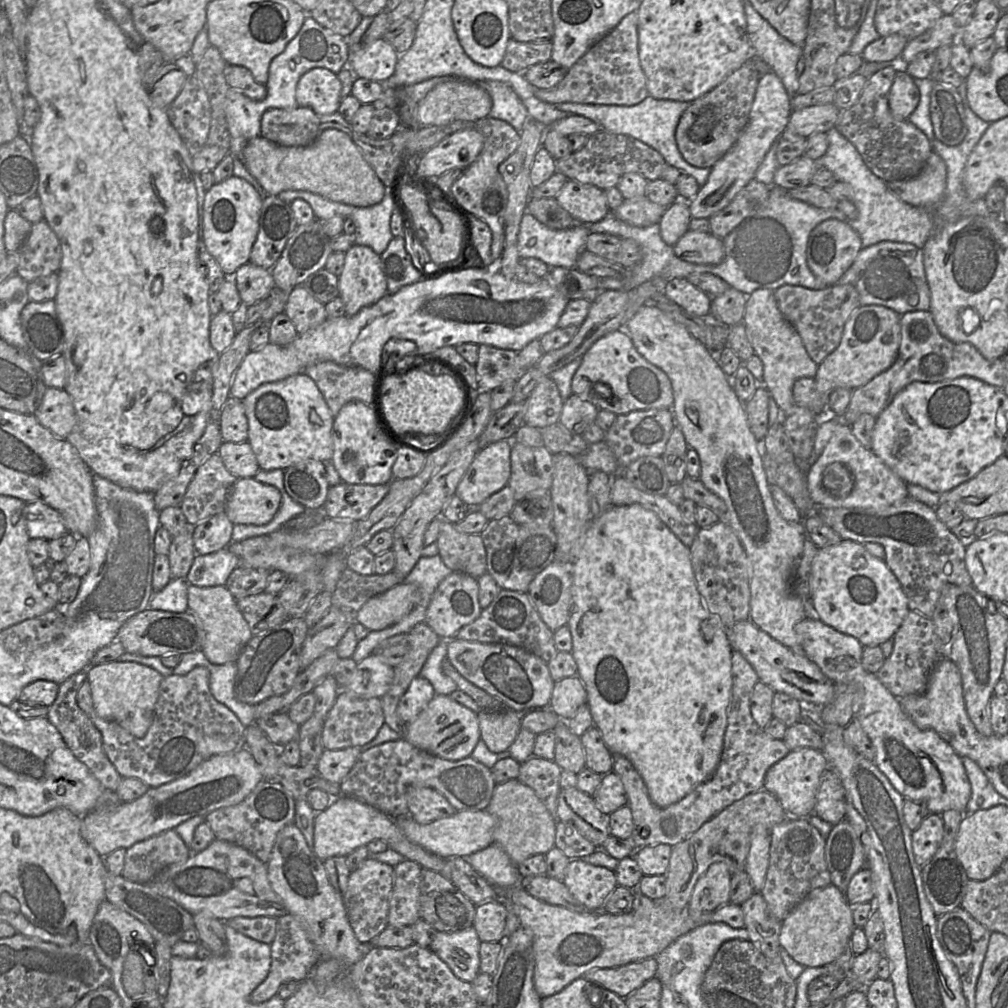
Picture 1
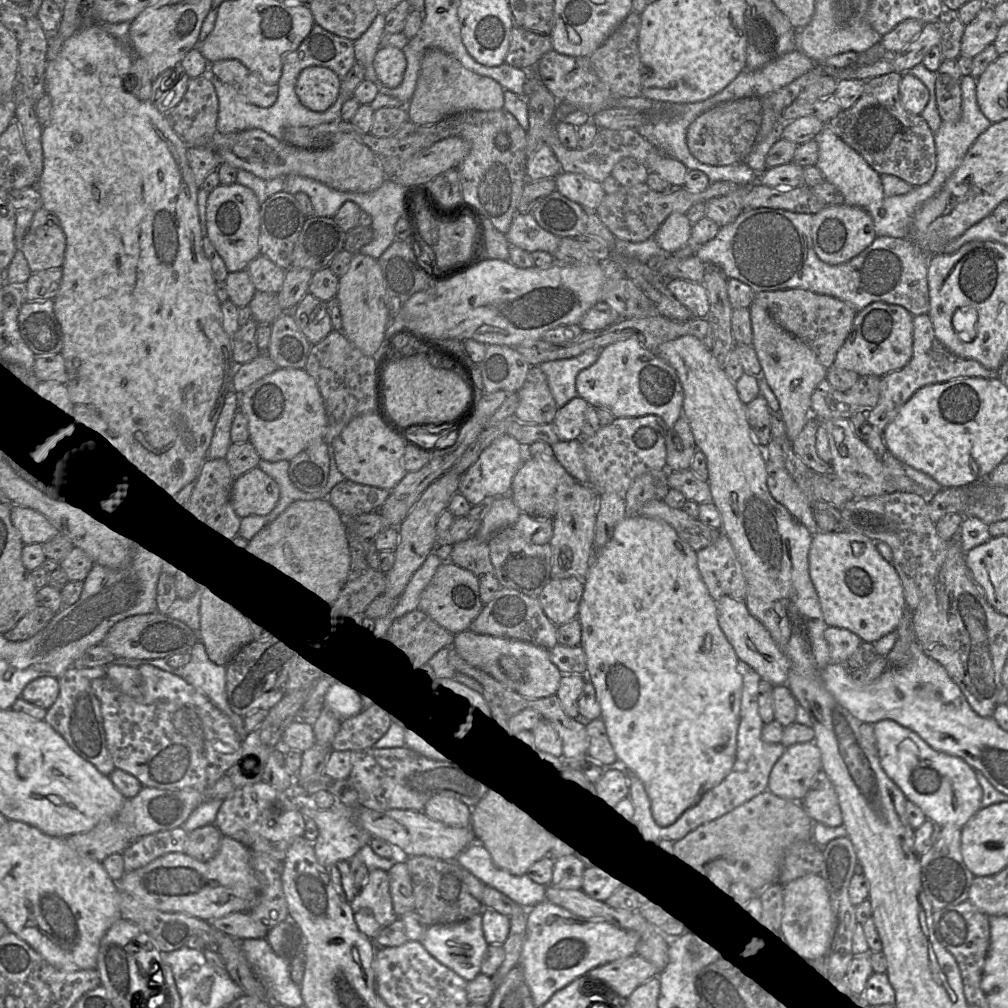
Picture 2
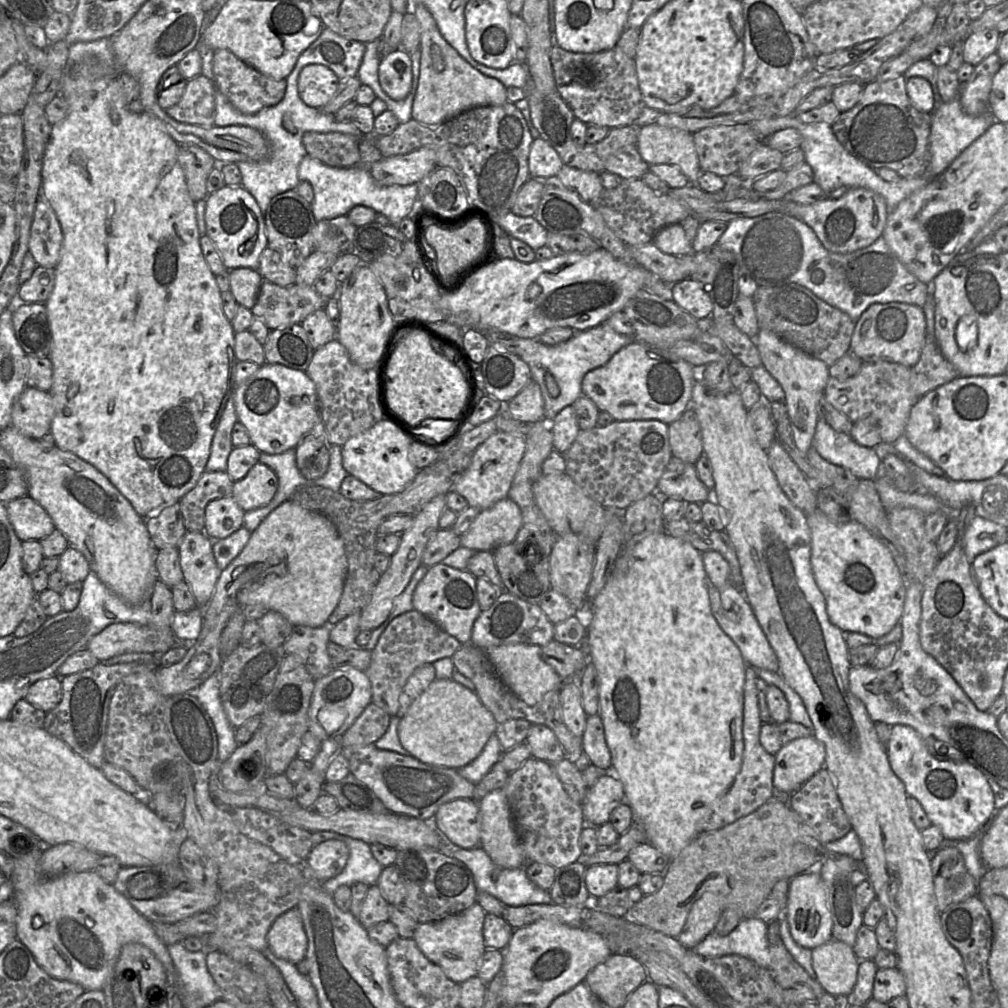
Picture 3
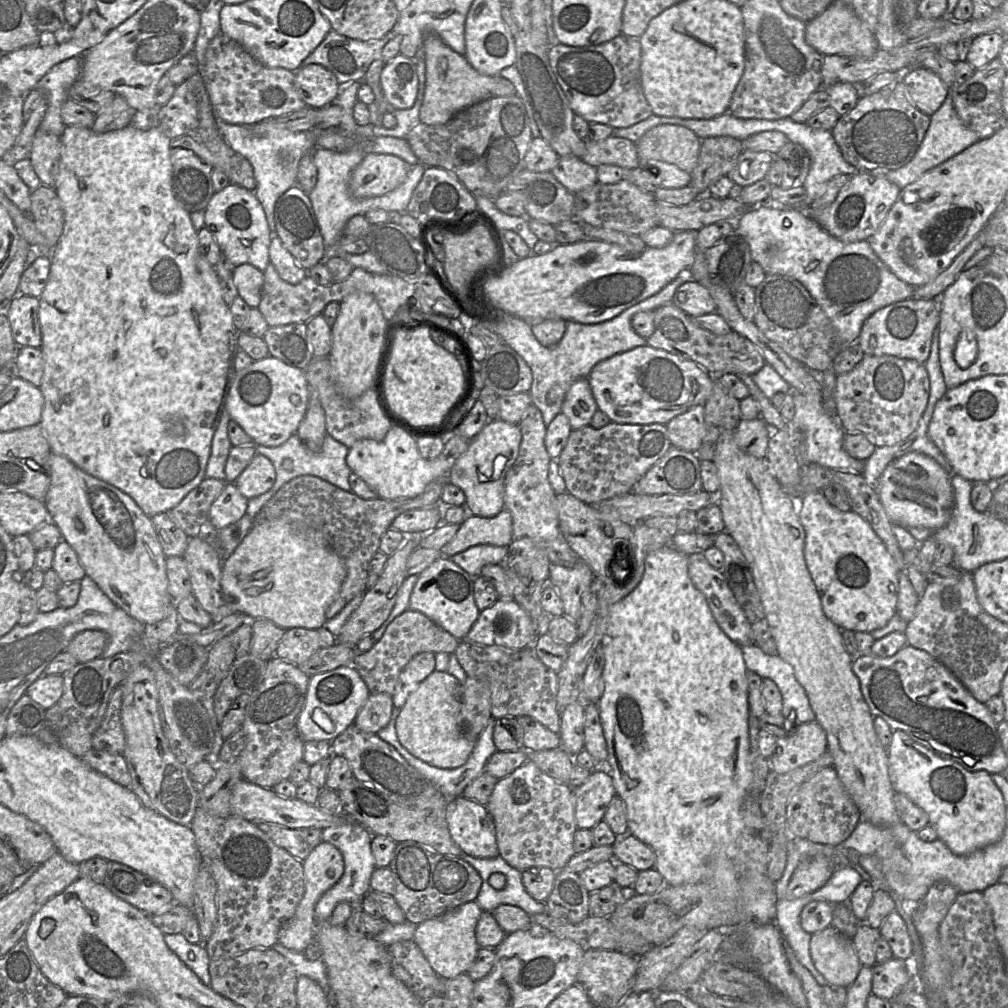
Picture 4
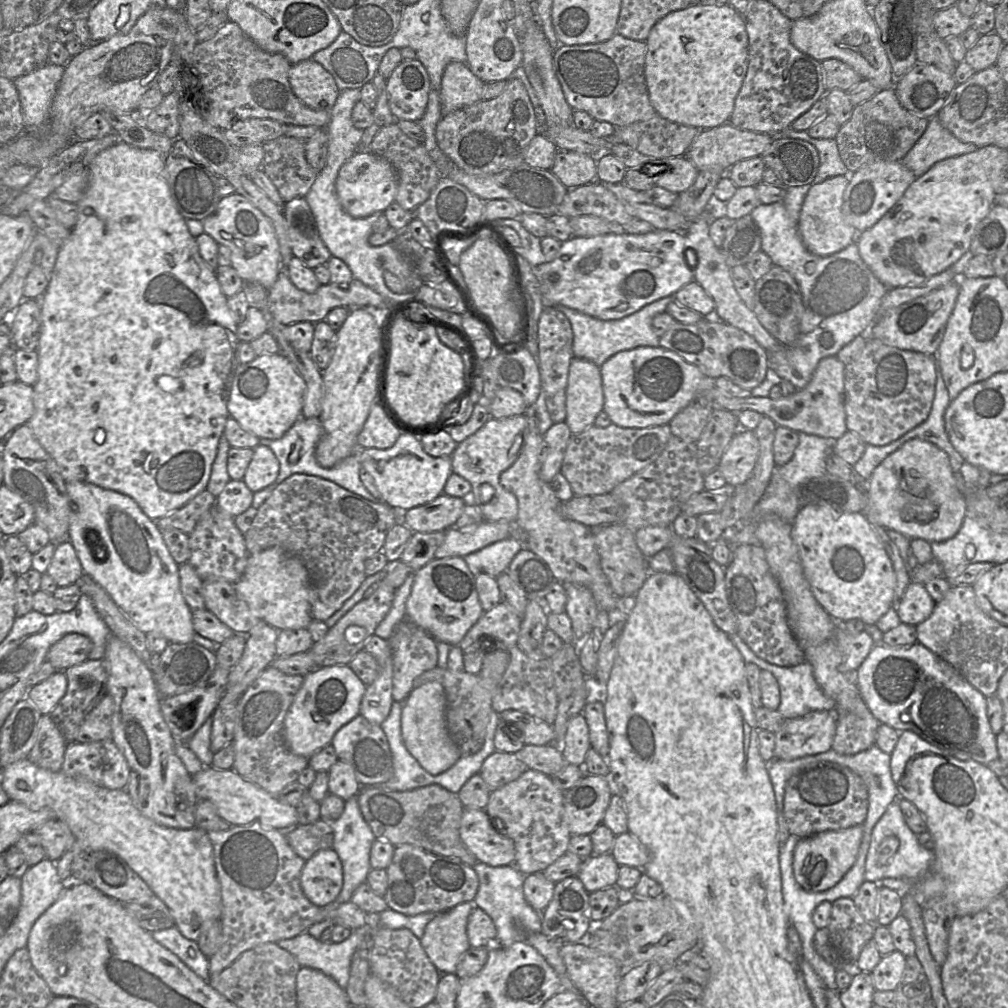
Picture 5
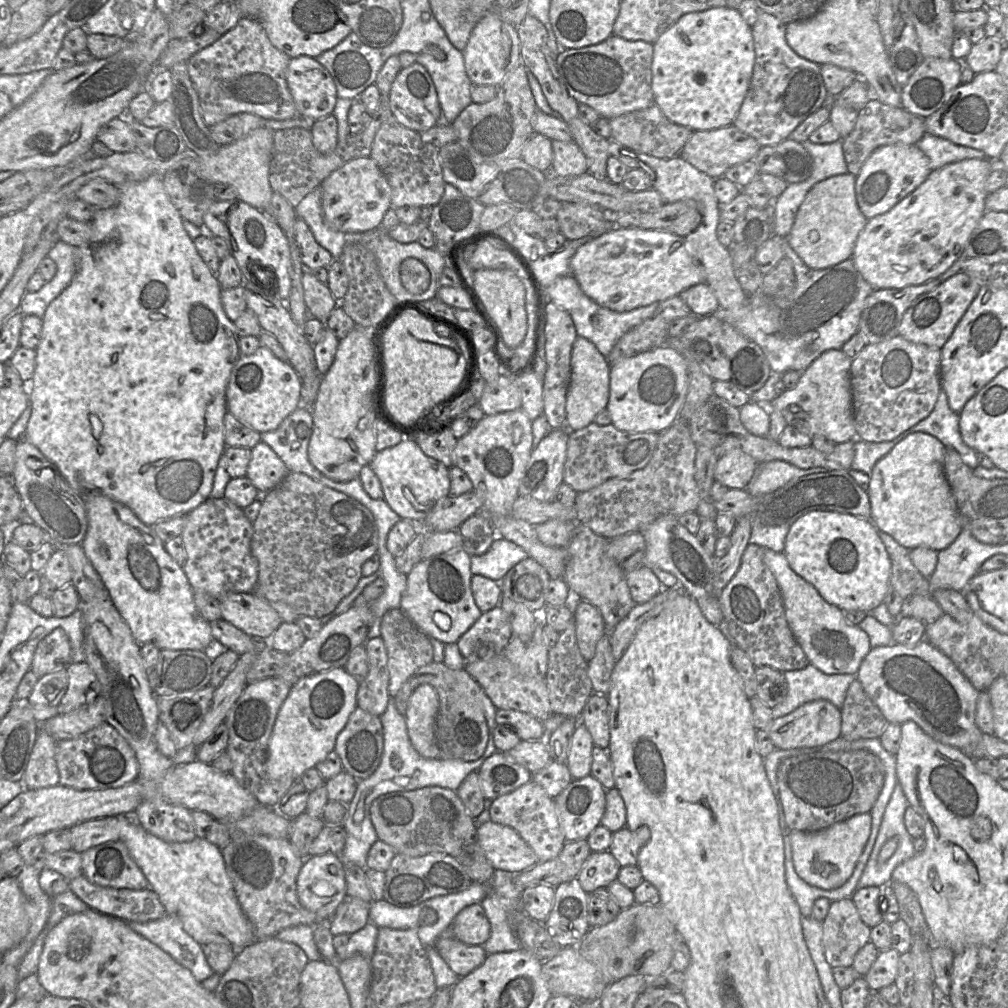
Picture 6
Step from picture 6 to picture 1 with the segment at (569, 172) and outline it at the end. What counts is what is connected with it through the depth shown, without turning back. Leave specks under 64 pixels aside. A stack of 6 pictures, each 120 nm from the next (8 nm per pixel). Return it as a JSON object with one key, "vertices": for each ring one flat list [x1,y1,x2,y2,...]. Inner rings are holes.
{"vertices":[[568,180,555,199,577,223,584,225,600,221,610,211,604,190,575,180]]}

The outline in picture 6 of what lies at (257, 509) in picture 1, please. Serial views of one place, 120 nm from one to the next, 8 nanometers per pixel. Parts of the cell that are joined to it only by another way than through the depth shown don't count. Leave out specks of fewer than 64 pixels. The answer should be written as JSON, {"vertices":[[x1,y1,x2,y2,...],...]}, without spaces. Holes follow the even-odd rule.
{"vertices":[[258,442,252,449,246,477,259,490,269,492,277,487,289,473,287,466,265,442]]}

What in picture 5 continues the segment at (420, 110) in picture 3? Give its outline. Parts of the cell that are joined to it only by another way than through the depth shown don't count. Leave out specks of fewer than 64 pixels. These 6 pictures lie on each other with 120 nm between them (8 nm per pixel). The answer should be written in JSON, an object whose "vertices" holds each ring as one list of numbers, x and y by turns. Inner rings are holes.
{"vertices":[[449,63,439,90,442,115,481,101,484,86,485,82,473,74,467,63]]}

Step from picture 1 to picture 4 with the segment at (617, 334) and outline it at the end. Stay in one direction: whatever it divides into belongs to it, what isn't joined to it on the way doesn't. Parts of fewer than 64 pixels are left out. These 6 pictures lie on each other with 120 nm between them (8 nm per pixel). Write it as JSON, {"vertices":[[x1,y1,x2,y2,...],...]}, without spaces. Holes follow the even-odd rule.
{"vertices":[[648,344,600,361,587,379,598,409,619,424,666,425,688,409,704,405,714,383,714,378,697,363]]}

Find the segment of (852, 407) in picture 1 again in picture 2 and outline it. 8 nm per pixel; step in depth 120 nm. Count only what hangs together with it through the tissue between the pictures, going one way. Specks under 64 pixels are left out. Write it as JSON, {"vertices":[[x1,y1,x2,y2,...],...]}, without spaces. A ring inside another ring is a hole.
{"vertices":[[927,314,913,317,913,355,909,363,898,371,889,373,881,377,880,397,877,405,869,410,855,414,849,421,853,430,859,438,865,442,865,436,872,431,883,434,885,428,895,419,902,406,921,388,949,382,955,379,963,378,999,378,999,371,990,371,984,368,979,362,971,359,961,358,950,352,936,337,932,322]]}

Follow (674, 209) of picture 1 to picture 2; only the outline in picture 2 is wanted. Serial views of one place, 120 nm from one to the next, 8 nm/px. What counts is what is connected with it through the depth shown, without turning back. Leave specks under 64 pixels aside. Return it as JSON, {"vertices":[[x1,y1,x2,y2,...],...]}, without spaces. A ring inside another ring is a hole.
{"vertices":[[673,213,656,232,654,238,662,250,674,254,687,244,692,235,692,225,686,214]]}

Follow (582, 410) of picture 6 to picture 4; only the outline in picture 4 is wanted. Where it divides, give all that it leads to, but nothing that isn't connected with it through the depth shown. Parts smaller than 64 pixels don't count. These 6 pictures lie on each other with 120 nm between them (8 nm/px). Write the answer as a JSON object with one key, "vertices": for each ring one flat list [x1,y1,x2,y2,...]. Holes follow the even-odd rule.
{"vertices":[[580,378,573,382,561,406,561,412,568,417,572,430,589,425,597,409,588,379]]}

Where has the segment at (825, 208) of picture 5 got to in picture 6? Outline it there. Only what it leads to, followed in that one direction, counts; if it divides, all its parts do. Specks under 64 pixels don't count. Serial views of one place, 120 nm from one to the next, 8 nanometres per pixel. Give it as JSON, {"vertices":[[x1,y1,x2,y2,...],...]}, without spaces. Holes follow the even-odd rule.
{"vertices":[[850,173,835,175,815,184,807,193,795,218,787,242,812,269,825,269,852,257,859,234,868,219,859,209,855,193,856,176]]}

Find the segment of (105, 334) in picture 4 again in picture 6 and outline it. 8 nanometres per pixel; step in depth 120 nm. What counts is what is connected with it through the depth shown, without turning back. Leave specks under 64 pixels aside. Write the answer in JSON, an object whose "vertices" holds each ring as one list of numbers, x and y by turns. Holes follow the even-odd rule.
{"vertices":[[152,175,144,181,140,182,125,182,121,185,116,185,119,190,119,201,116,206,107,209,97,209,93,215,90,225,92,228,92,235,86,245,78,247,80,249,80,259,76,274,71,283,65,288,59,296,57,296,47,307,42,319,42,335,41,340,36,348,36,362,35,371,32,381,29,384,29,403,32,407,30,419,28,421,25,437,29,442,36,446,43,455,54,463,61,472,61,475,66,482,76,492,83,495,104,495,112,500,120,502,129,507,136,516,145,524,153,526,161,520,170,519,179,515,188,515,192,510,197,508,200,504,206,501,210,496,215,471,221,455,223,454,226,444,224,440,224,417,227,413,226,391,231,372,240,357,239,339,237,329,233,322,229,320,225,314,221,302,221,290,216,275,210,272,209,268,199,256,194,240,192,240,183,227,183,219,177,209,171,202,163,182,163,177]]}

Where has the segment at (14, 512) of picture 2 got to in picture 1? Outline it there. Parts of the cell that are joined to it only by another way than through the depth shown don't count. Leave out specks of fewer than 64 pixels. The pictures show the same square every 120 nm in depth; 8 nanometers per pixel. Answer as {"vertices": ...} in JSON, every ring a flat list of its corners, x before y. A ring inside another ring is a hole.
{"vertices":[[27,503,23,515,30,539,51,541,69,533,63,516,45,503]]}

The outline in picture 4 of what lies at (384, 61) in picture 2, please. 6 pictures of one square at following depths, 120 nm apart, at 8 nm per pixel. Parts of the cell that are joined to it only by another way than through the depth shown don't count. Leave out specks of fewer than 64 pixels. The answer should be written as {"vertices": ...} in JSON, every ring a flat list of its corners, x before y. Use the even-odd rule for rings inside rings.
{"vertices":[[398,54,385,64,380,80,386,99,393,108,409,109,414,105,418,92,414,59]]}

